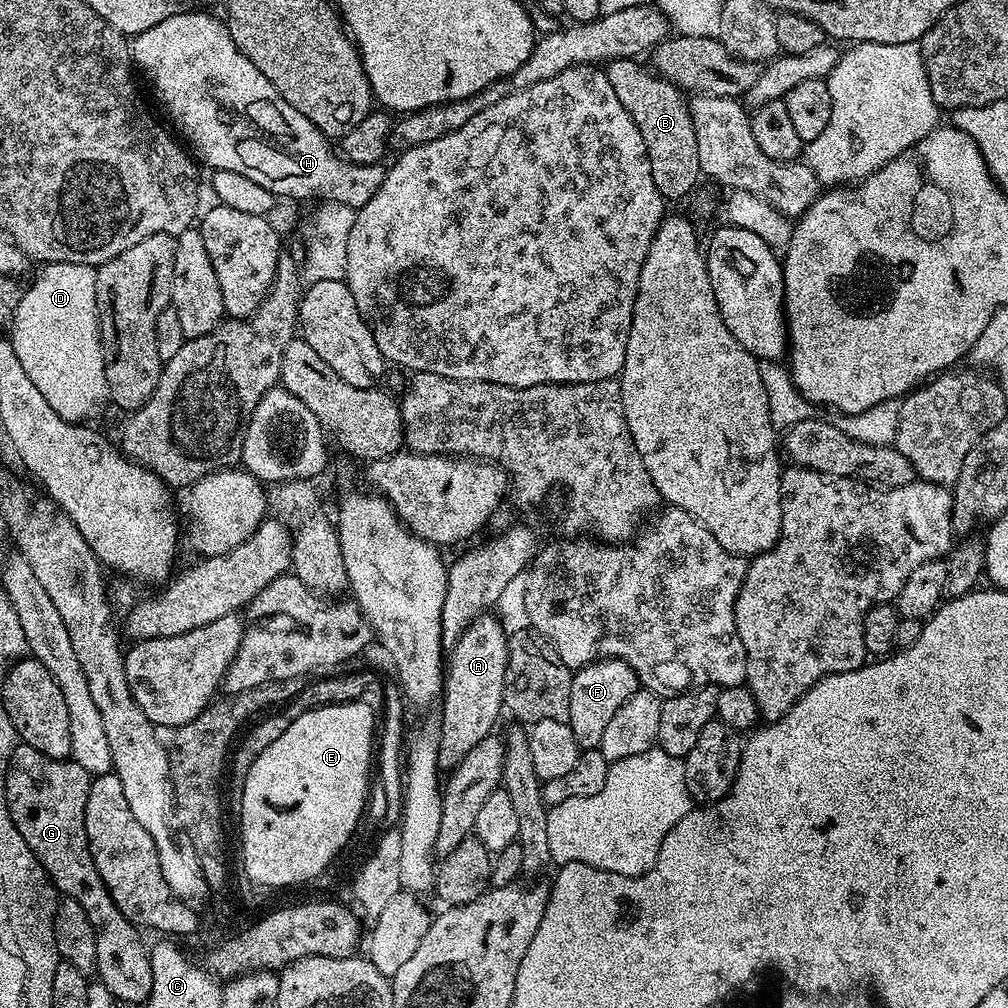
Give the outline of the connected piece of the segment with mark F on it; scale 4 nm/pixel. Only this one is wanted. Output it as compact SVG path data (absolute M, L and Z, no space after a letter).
M605 658L593 660L583 668L575 669L572 685L570 686L570 718L568 725L574 738L580 743L581 749L599 748L602 734L610 718L638 690L638 677L636 671L625 660Z

